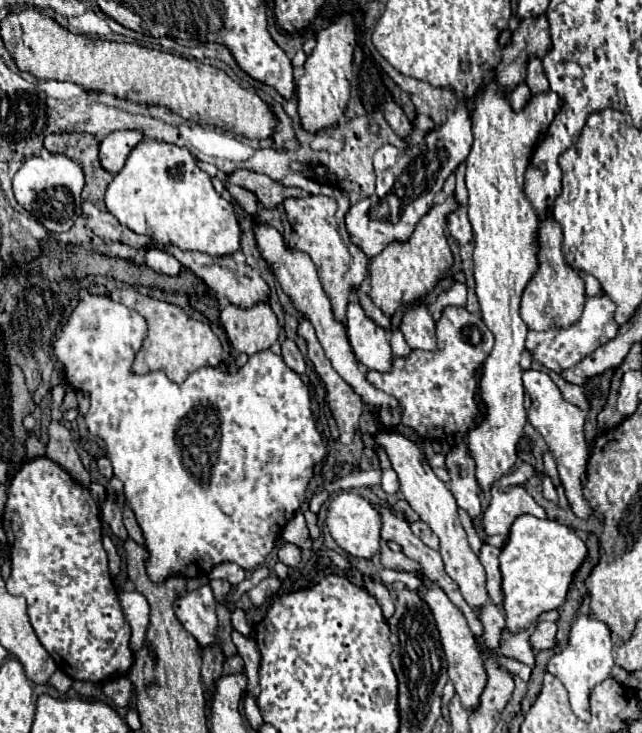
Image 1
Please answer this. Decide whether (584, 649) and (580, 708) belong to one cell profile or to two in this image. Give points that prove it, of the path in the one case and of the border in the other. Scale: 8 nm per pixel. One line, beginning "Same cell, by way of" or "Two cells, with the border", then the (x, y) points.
Same cell, by way of (580, 678)

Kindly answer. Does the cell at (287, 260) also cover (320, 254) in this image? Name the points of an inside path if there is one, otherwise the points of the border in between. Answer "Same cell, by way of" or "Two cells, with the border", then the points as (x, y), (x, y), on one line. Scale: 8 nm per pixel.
Two cells, with the border (294, 250), (307, 253), (311, 257), (311, 261), (313, 261), (317, 268), (323, 289), (331, 302), (333, 315), (338, 322), (344, 324)

